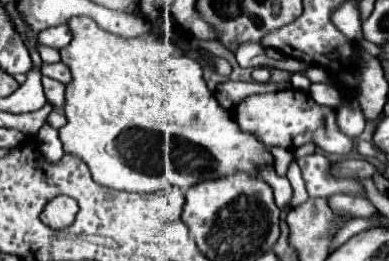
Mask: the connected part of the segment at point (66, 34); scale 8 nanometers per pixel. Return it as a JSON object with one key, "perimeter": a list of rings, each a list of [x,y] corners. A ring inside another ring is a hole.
{"perimeter":[[[65,24],[55,26],[55,28],[47,28],[47,30],[37,34],[37,42],[41,46],[51,46],[51,48],[59,50],[59,48],[63,48],[63,46],[67,46],[71,42],[71,32],[69,32],[69,28]]]}

